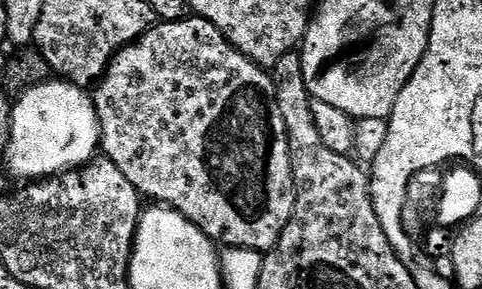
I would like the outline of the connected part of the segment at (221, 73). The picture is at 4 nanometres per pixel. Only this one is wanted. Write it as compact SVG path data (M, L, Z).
M186 17L174 23L158 22L144 31L135 42L129 43L117 52L96 84L95 90L97 92L92 92L91 98L93 106L97 109L97 119L101 123L100 150L104 158L110 159L119 169L119 173L123 173L123 177L127 177L127 181L135 185L141 196L178 211L183 217L187 217L187 221L196 225L208 239L212 239L214 244L222 248L242 247L268 253L276 247L289 223L289 218L293 216L297 204L297 186L291 169L287 129L283 125L283 113L279 113L277 104L277 90L273 84L272 74L266 68L257 66L243 53L236 51L223 37L223 33L219 33L219 29L211 25L211 21L200 17Z

